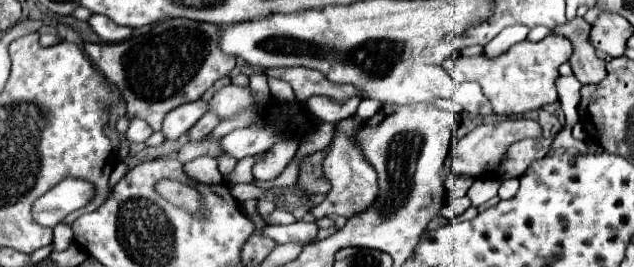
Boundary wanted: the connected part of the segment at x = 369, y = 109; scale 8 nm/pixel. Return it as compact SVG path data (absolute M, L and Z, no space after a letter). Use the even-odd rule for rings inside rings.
M361 99L361 103L359 103L359 107L357 107L357 117L359 119L363 119L363 121L367 121L367 119L371 119L377 111L379 111L379 103L377 101L373 101L373 99Z

